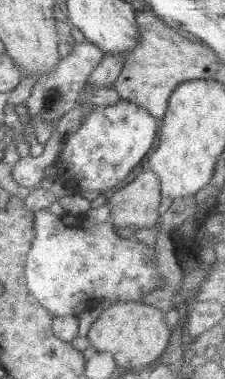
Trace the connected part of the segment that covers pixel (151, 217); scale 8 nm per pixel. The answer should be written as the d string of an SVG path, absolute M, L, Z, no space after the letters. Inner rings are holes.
M146 168L132 182L127 180L108 194L106 205L110 208L110 221L127 230L131 226L137 226L139 229L153 228L152 226L159 220L157 209L161 196L159 177L151 169Z

